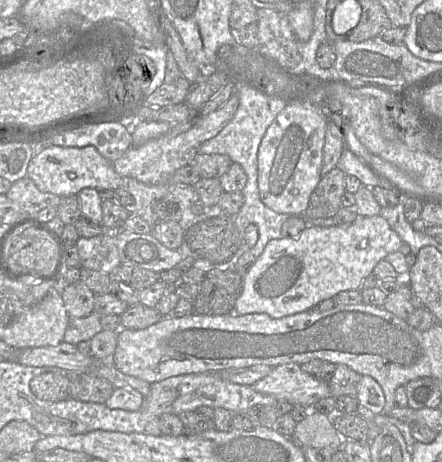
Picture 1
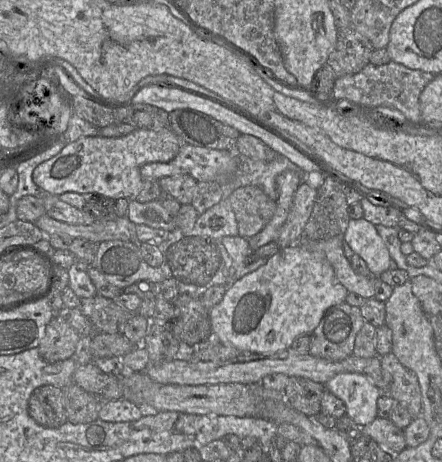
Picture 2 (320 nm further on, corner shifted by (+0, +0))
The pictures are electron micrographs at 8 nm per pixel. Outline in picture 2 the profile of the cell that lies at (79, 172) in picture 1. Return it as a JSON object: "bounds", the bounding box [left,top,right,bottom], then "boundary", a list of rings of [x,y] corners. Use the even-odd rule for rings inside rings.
{"bounds":[33,128,182,200],"boundary":[[[136,128],[120,137],[85,136],[66,144],[57,155],[39,164],[33,171],[33,181],[43,193],[56,196],[75,192],[87,197],[134,200],[144,183],[141,167],[147,163],[171,161],[182,144],[171,128]]]}

